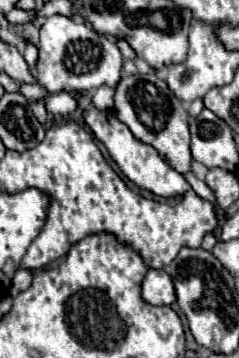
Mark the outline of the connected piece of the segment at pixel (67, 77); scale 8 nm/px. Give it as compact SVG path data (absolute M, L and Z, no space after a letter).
M50 16L46 18L46 22L40 28L40 58L36 64L36 72L38 72L38 84L44 84L50 92L88 92L92 88L98 86L116 86L120 82L120 74L122 74L122 54L116 48L116 44L112 40L106 38L106 34L96 32L94 28L90 28L84 22L74 22L66 16Z

